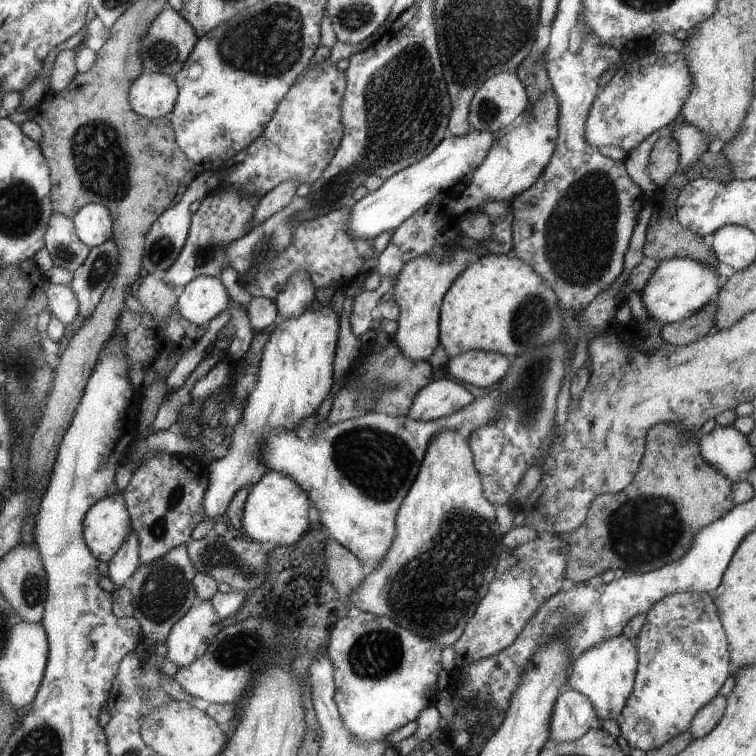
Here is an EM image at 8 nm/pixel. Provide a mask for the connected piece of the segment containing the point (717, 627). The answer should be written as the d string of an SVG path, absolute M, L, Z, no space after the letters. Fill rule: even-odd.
M688 592L659 601L646 614L634 644L640 662L633 694L616 720L632 749L653 751L688 731L697 712L718 694L731 671L729 642L713 597ZM642 720L650 726L640 726Z

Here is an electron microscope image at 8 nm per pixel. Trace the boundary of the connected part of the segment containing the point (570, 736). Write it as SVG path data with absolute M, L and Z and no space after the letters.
M565 687L553 708L549 738L557 743L574 742L601 724L589 697Z

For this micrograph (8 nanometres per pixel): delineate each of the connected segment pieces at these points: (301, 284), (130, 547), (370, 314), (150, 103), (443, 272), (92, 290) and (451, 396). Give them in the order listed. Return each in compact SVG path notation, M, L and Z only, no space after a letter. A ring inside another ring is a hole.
M297 273L274 300L278 314L285 319L299 317L314 304L314 294L316 288L310 277L306 273Z
M134 528L129 532L125 543L118 550L117 554L109 560L108 566L108 577L111 578L117 588L124 586L125 582L141 566L139 538Z
M381 278L381 284L374 291L360 290L353 296L353 303L349 314L350 330L359 337L368 329L373 328L373 319L377 312L378 300L393 287L390 278Z
M144 70L129 90L129 100L140 116L164 119L176 108L178 91L170 75Z
M456 248L448 261L422 255L406 263L397 277L392 299L398 304L400 313L396 321L398 328L391 338L410 360L428 361L441 343L438 342L438 310L443 303L442 296L453 286L454 279L466 269L466 259L470 254L466 249Z
M110 238L104 244L94 247L88 258L74 271L69 283L79 302L79 314L84 319L96 310L104 298L104 290L116 276L119 267L119 246Z
M450 378L434 380L418 391L407 412L414 420L433 421L453 415L475 397L460 382Z

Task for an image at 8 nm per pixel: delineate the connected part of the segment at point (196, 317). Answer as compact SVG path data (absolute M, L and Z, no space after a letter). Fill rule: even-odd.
M198 277L178 292L176 310L194 325L210 322L230 306L230 296L219 277Z

